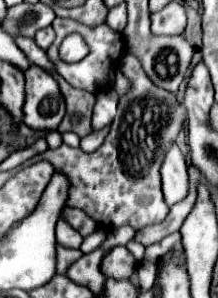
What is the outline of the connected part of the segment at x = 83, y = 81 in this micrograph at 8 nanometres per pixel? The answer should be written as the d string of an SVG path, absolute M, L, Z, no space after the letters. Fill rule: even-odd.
M60 17L54 19L52 27L54 27L54 31L56 31L56 39L54 39L54 43L46 49L46 53L48 53L50 61L54 63L56 71L58 71L72 87L76 87L76 89L84 89L84 91L88 91L88 93L100 93L100 91L104 91L104 89L108 87L110 69L118 67L122 55L126 53L124 35L118 33L118 31L114 31L114 29L110 29L106 23L96 25L96 27L88 27L88 25L82 25L82 23L74 21L74 19L60 19ZM68 33L80 33L80 35L84 37L84 41L88 43L88 47L90 47L90 55L88 55L86 59L82 59L80 63L74 63L74 65L68 65L68 63L60 61L60 57L58 57L58 45L62 43L62 39L64 39Z

